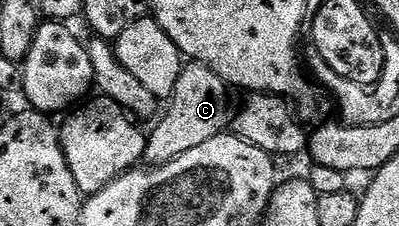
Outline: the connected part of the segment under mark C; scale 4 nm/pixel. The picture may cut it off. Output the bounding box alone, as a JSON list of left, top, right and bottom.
[145,62,231,167]

